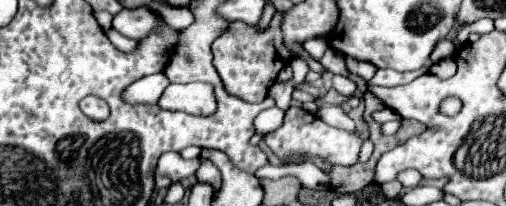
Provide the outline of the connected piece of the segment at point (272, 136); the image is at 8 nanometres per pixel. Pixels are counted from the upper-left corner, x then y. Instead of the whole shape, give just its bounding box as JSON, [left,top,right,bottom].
[264,106,362,166]

